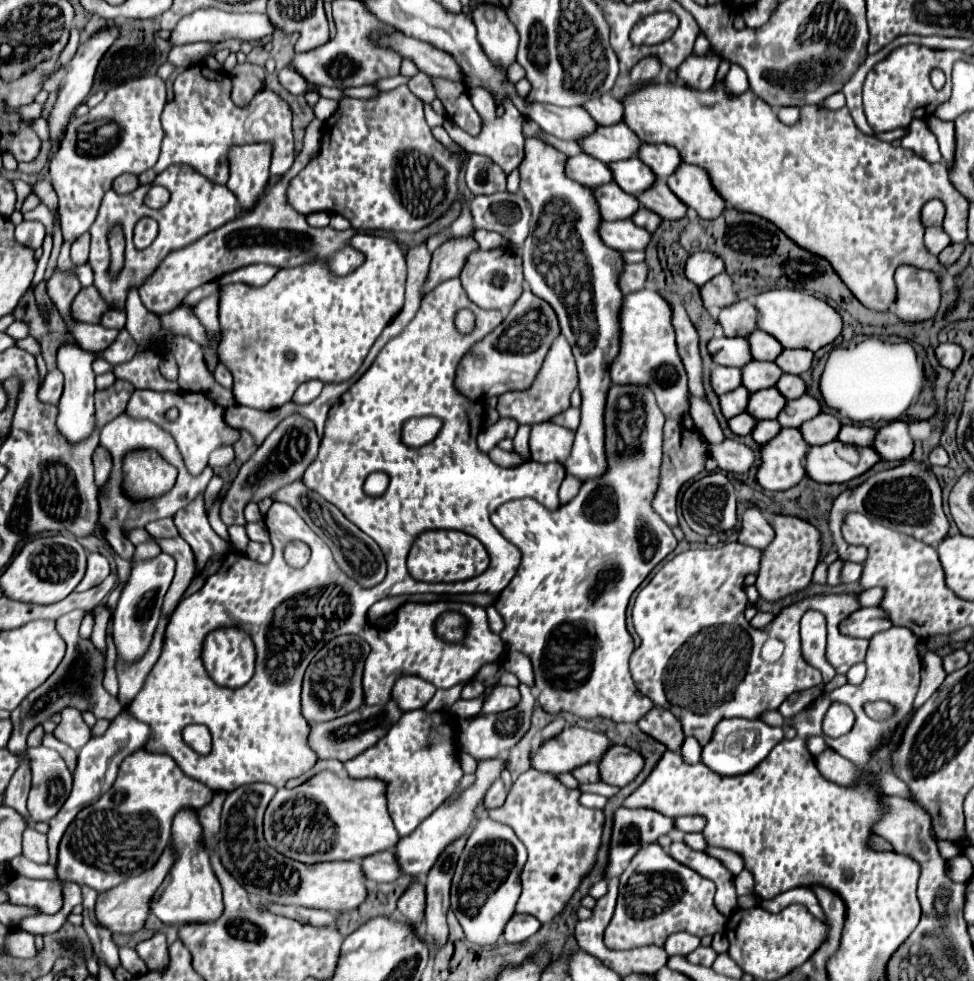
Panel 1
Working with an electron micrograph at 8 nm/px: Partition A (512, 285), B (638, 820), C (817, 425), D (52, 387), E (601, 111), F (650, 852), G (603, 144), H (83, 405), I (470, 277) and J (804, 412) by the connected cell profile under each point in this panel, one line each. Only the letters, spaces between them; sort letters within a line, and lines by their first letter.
A I
B
C
D
E
F
G
H
J

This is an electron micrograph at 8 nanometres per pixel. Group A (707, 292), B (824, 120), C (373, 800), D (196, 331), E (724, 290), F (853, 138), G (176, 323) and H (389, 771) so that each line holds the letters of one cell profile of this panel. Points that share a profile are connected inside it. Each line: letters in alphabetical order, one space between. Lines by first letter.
A E
B F
C
D G
H

